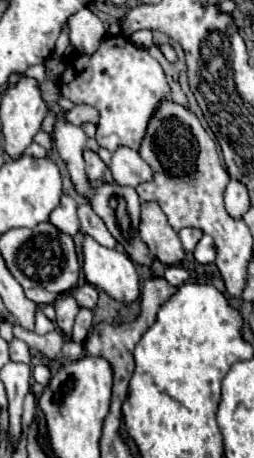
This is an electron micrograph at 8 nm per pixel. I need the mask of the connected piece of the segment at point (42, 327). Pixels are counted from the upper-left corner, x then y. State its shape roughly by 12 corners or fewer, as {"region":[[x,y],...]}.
{"region":[[38,308],[36,334],[48,334],[56,330],[56,324]]}

